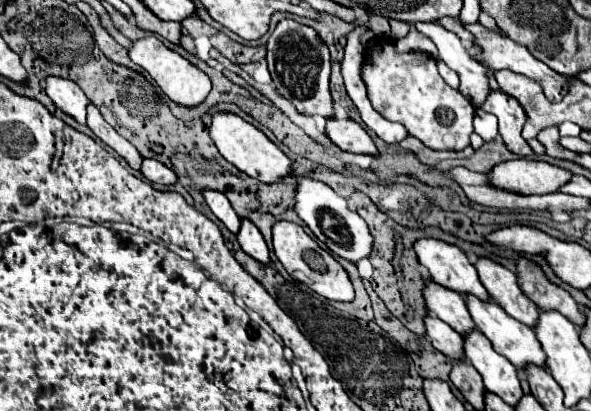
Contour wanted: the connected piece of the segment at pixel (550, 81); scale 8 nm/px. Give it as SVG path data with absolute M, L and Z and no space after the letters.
M477 22L477 24L463 24L463 26L465 26L465 30L469 30L469 32L473 34L473 38L475 38L473 44L479 46L477 62L481 62L483 66L487 66L487 68L491 68L491 70L509 68L511 72L525 74L525 76L529 76L529 78L533 78L533 80L541 80L543 90L545 90L545 94L549 96L549 100L559 100L559 98L561 98L561 90L565 90L565 84L567 84L565 76L561 76L561 74L549 70L549 66L541 64L541 60L537 60L535 56L531 56L531 52L529 52L525 46L513 42L503 30L489 30L489 28L481 26L479 22Z

